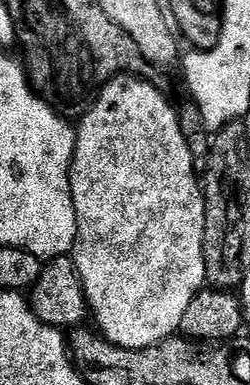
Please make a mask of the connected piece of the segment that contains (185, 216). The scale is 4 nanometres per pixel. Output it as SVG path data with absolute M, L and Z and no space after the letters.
M119 75L107 83L99 93L90 110L84 114L76 125L74 139L74 158L70 164L70 190L76 207L76 239L72 256L74 265L80 271L82 286L86 292L86 303L92 314L93 324L97 332L107 337L113 345L129 349L152 347L164 339L175 336L181 330L184 311L188 311L188 303L196 299L196 295L207 284L206 264L204 263L204 223L206 222L206 195L200 173L194 170L196 159L188 147L188 139L184 139L184 131L180 131L180 113L170 106L171 98L159 91L153 81L145 81L139 77Z

